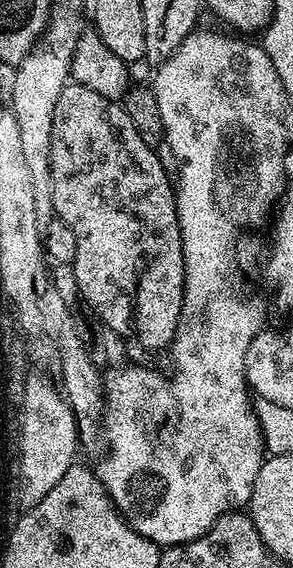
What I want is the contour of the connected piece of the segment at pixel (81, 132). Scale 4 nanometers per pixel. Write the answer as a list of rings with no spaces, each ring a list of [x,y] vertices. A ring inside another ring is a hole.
[[[78,84],[64,86],[61,96],[57,96],[57,108],[53,108],[53,132],[49,148],[51,204],[58,221],[69,224],[69,228],[73,228],[73,236],[77,236],[77,256],[73,263],[75,282],[79,285],[80,292],[87,297],[88,304],[99,313],[100,320],[112,333],[124,340],[132,338],[137,345],[144,346],[147,350],[157,350],[161,346],[170,347],[183,307],[183,241],[175,207],[175,186],[172,175],[171,178],[167,175],[162,160],[155,154],[158,154],[156,147],[145,144],[145,140],[141,140],[137,128],[133,128],[133,120],[129,120],[127,111],[118,101],[93,92],[93,88],[85,88]]]

